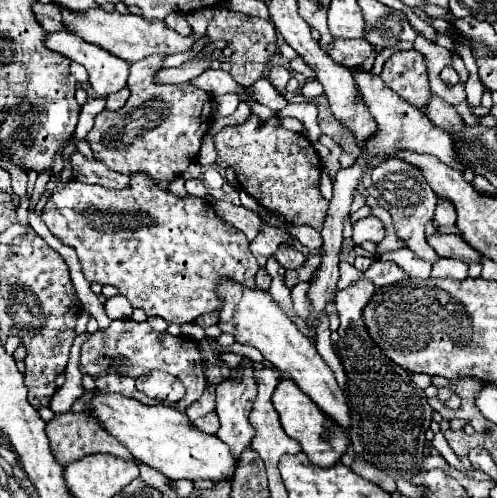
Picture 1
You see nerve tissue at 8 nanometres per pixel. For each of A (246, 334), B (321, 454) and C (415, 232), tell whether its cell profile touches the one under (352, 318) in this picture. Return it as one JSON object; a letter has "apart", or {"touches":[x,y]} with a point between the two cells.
{"A":{"touches":[348,409]},"B":{"touches":[349,440]},"C":"apart"}

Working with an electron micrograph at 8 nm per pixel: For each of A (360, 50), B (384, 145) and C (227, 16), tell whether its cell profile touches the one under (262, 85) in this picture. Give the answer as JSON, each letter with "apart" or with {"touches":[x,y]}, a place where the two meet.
{"A":"apart","B":"apart","C":{"touches":[255,81]}}

